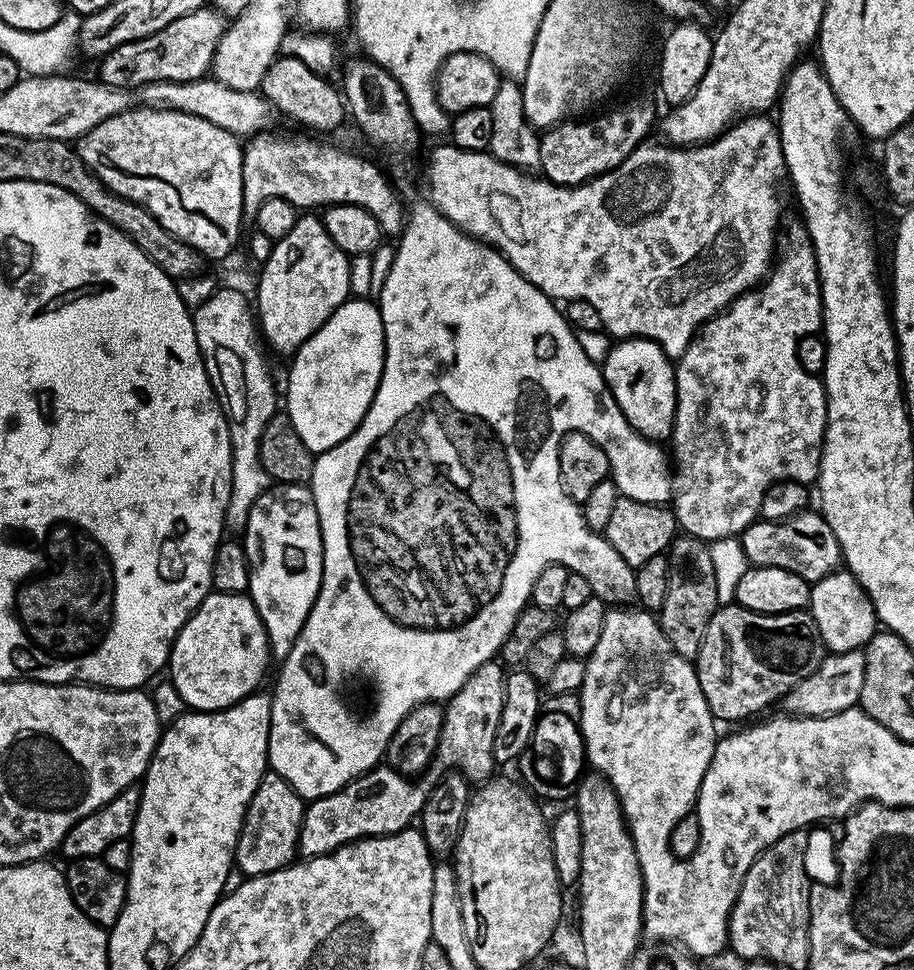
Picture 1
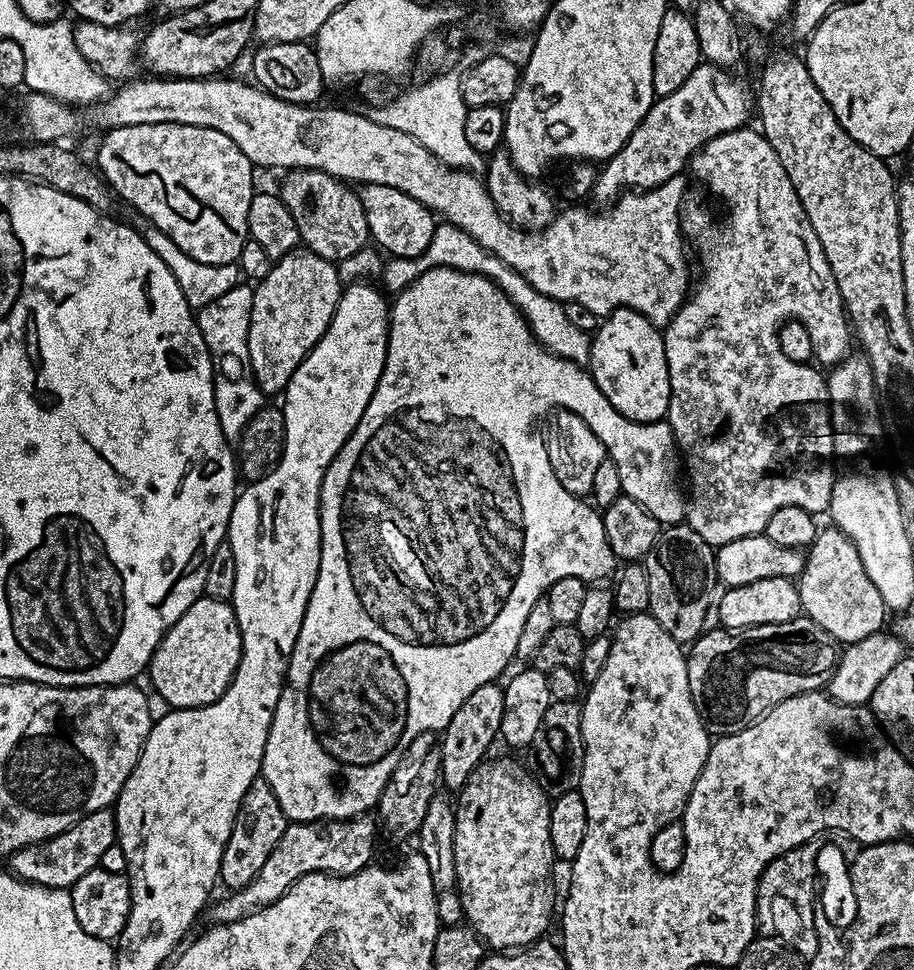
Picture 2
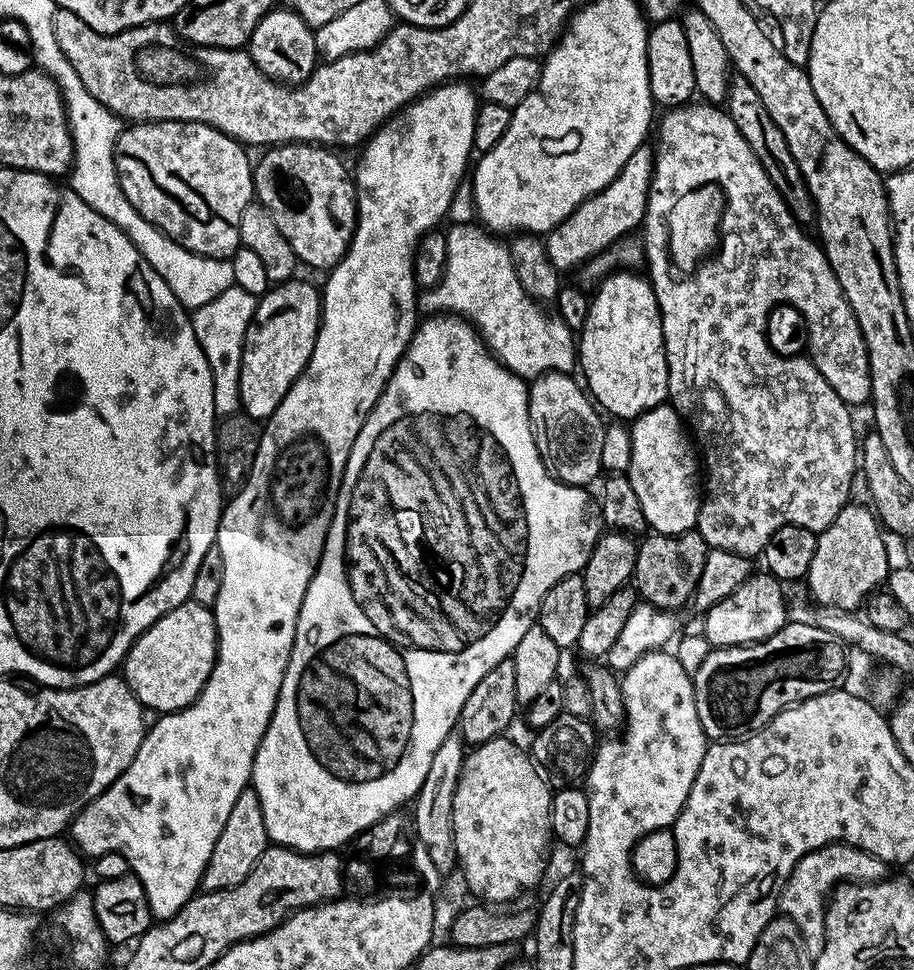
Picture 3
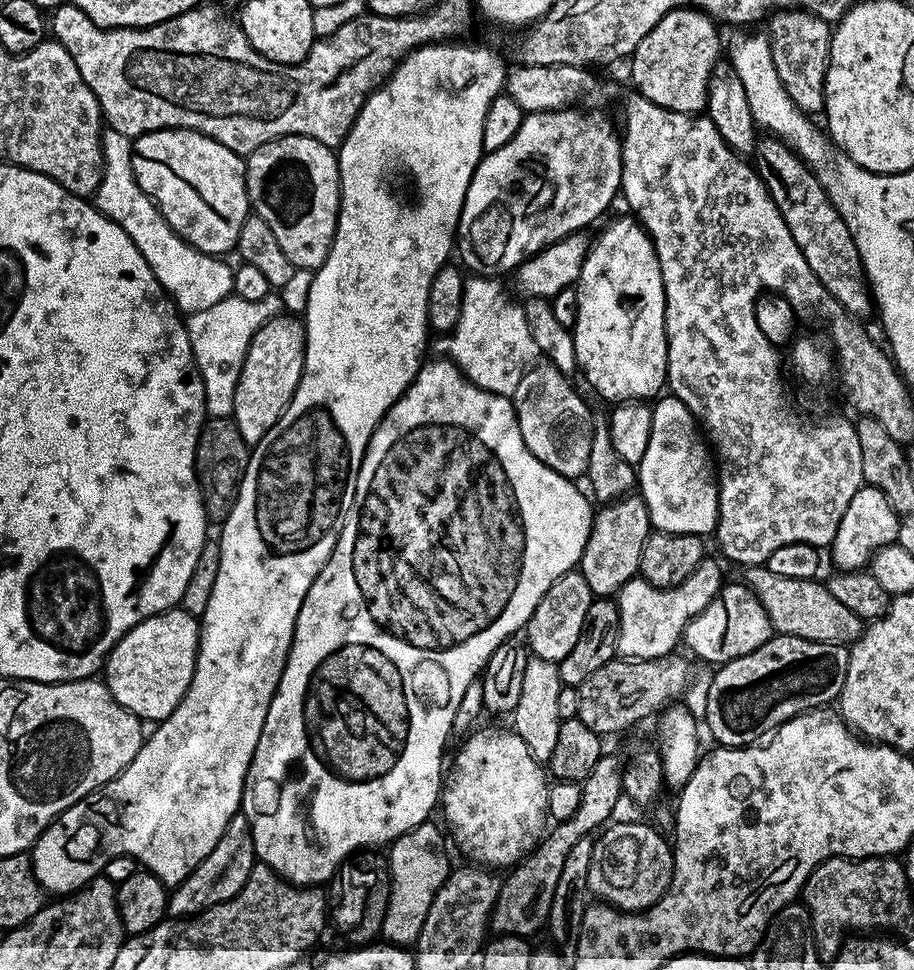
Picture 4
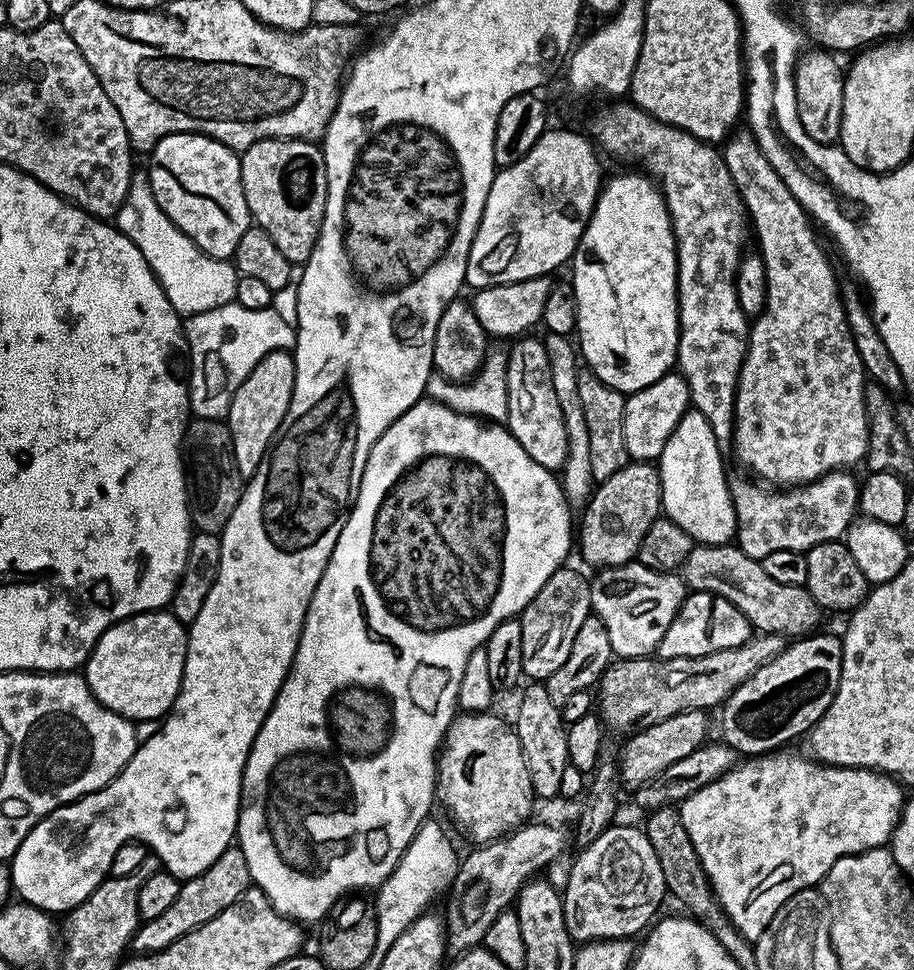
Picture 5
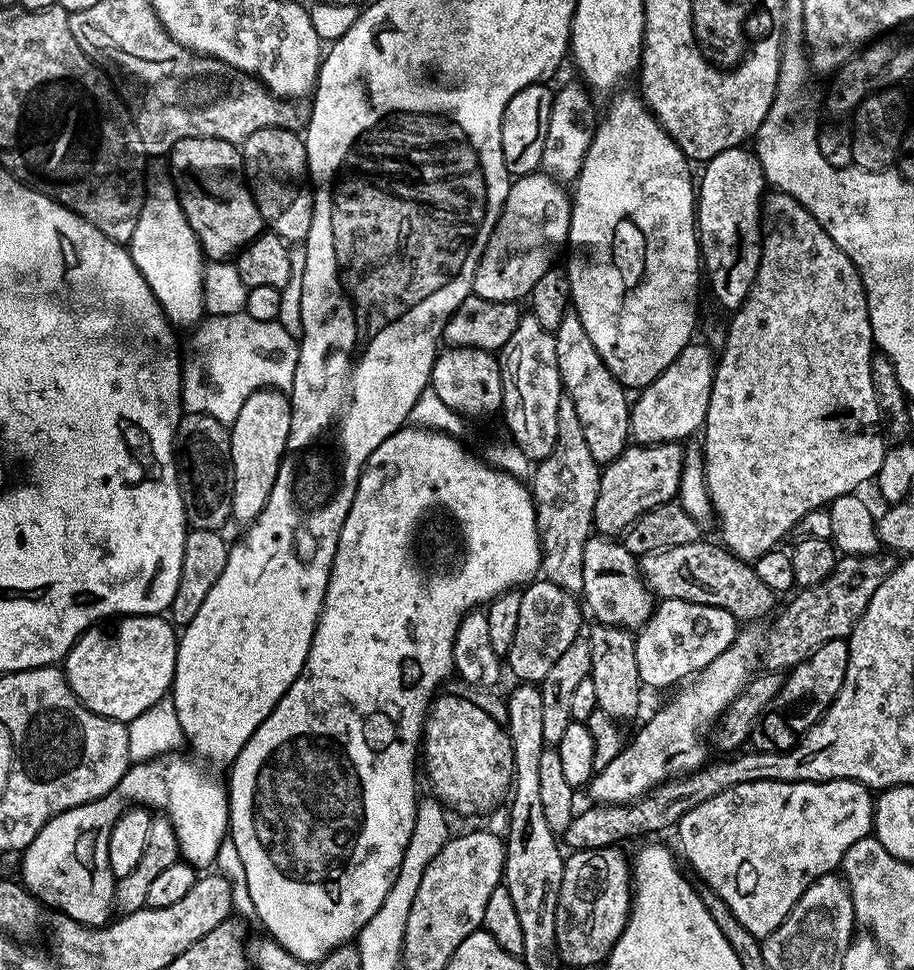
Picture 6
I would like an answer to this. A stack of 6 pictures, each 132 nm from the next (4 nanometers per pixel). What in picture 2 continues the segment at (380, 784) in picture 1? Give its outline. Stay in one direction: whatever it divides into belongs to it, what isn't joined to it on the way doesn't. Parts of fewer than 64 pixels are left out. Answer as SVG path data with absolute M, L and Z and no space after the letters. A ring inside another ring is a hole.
M365 814L353 816L350 820L307 820L305 824L288 823L282 838L278 838L278 846L270 850L270 858L266 858L266 863L262 866L262 870L258 870L256 877L245 888L229 891L224 900L217 900L211 905L211 908L213 907L211 923L213 925L233 924L238 922L238 918L246 918L258 909L270 906L278 898L282 898L282 894L286 894L286 890L290 890L290 886L294 886L298 878L306 874L328 872L332 876L349 876L369 867L373 863L372 855L376 852L376 828L378 832L377 821L375 819L372 821L372 818L371 815Z

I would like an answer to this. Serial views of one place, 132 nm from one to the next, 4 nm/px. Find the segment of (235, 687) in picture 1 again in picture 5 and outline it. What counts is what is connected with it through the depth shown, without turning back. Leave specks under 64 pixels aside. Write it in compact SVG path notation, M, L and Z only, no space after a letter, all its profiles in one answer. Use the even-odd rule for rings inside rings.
M171 614L157 615L149 632L144 632L128 648L128 653L123 656L116 652L111 656L108 653L107 639L102 638L92 650L91 656L86 661L86 679L89 688L96 696L96 701L104 708L109 708L127 720L139 722L141 720L159 721L175 705L176 696L180 693L180 683L184 677L184 658L188 654L188 634L185 625L176 621Z

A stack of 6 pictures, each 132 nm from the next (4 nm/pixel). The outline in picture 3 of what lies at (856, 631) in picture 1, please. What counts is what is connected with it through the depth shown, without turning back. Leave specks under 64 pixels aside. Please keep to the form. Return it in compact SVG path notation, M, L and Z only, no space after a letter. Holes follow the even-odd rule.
M855 502L845 504L838 518L834 518L834 522L830 522L830 526L817 535L806 585L820 608L837 608L855 613L859 604L861 607L887 581L890 563L883 535L885 533L875 511Z

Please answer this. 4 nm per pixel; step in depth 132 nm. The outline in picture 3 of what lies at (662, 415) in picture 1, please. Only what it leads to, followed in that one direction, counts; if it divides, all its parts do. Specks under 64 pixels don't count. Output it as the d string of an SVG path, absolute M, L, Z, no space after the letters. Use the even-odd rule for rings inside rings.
M617 270L599 281L600 289L591 297L590 314L586 314L586 326L578 334L578 368L584 371L587 391L605 413L624 422L669 399L660 307L651 283L636 275L640 274Z

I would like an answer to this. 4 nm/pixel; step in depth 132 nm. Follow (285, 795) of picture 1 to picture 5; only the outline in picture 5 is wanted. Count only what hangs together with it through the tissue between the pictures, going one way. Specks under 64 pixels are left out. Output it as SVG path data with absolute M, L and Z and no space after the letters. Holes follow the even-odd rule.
M229 847L228 851L222 853L202 876L197 876L191 881L192 892L180 891L178 898L174 898L170 910L166 910L166 914L141 923L136 929L135 936L132 937L131 947L136 948L135 951L140 954L161 952L163 948L170 947L175 940L182 938L190 930L210 922L210 918L214 918L231 904L235 904L244 895L249 884L246 858L241 854L239 847Z

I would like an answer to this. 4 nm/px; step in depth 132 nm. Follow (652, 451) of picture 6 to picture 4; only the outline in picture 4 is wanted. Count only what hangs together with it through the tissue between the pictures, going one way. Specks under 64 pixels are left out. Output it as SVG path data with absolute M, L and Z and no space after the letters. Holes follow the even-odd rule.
M639 494L622 496L601 508L604 509L601 512L599 509L592 517L592 529L586 538L578 570L586 578L586 586L590 586L593 597L612 598L623 584L637 579L644 543L653 527L644 497Z

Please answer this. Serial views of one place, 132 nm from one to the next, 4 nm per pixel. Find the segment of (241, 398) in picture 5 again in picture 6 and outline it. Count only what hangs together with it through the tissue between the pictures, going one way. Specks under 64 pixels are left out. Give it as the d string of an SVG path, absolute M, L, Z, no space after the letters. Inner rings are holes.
M275 387L260 388L250 394L238 413L238 418L230 425L230 458L234 470L234 494L232 495L232 520L251 522L266 506L270 490L278 478L280 459L284 457L284 443L290 434L290 418L292 417L291 399L283 391Z

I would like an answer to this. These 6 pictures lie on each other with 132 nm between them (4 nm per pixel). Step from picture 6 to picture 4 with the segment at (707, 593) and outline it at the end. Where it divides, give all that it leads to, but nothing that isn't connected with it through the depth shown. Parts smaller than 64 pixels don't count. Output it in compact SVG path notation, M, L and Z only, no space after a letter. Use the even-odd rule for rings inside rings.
M749 565L743 572L743 581L762 602L773 631L779 635L851 646L864 632L864 621L830 594L827 585L817 579L782 578L770 571L767 565Z

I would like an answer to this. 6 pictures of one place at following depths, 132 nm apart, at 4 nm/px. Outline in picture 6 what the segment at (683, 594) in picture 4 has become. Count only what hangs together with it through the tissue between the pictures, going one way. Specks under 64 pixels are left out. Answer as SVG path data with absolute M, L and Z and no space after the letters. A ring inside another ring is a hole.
M599 534L589 535L584 547L582 600L587 611L588 608L592 611L597 625L615 626L625 630L643 628L654 611L654 595L641 579L637 557L625 550L623 543L613 542Z

